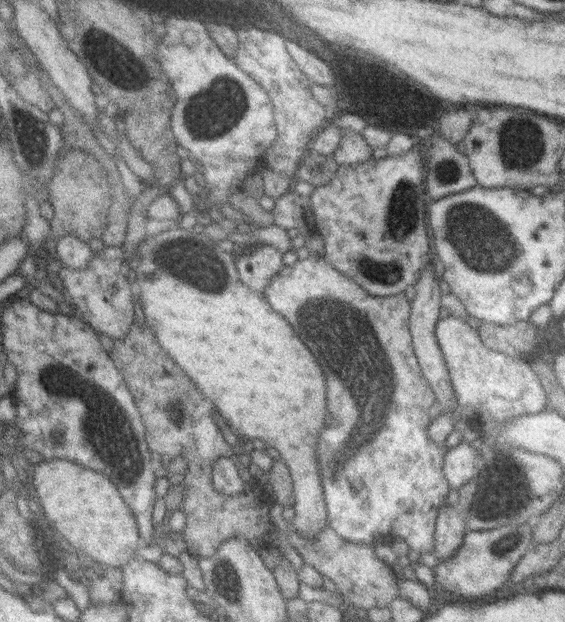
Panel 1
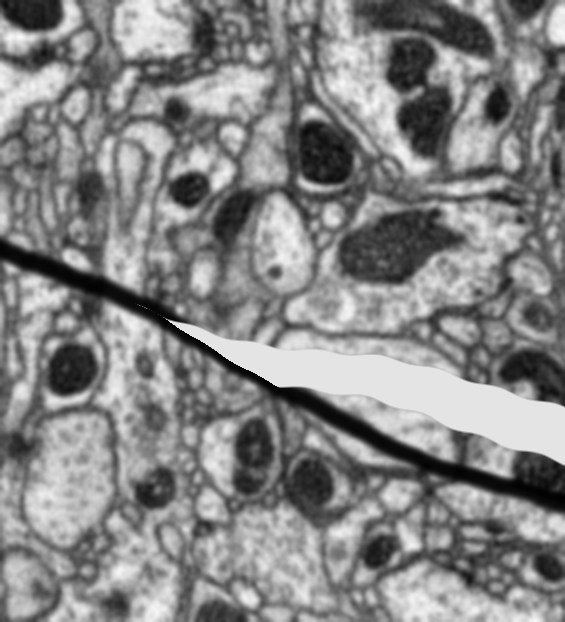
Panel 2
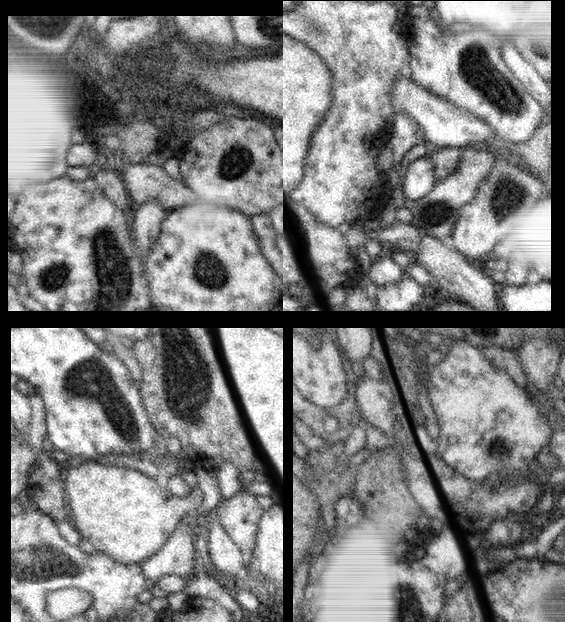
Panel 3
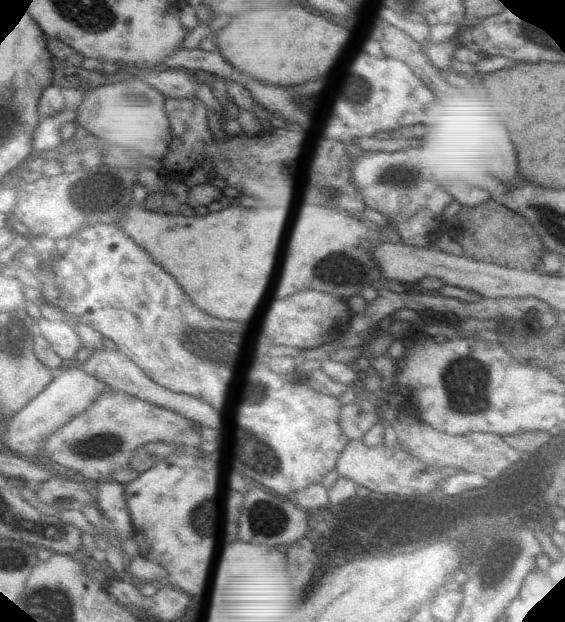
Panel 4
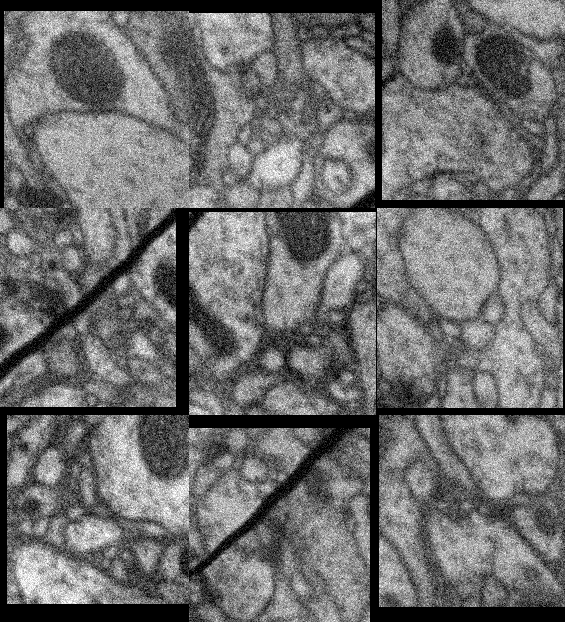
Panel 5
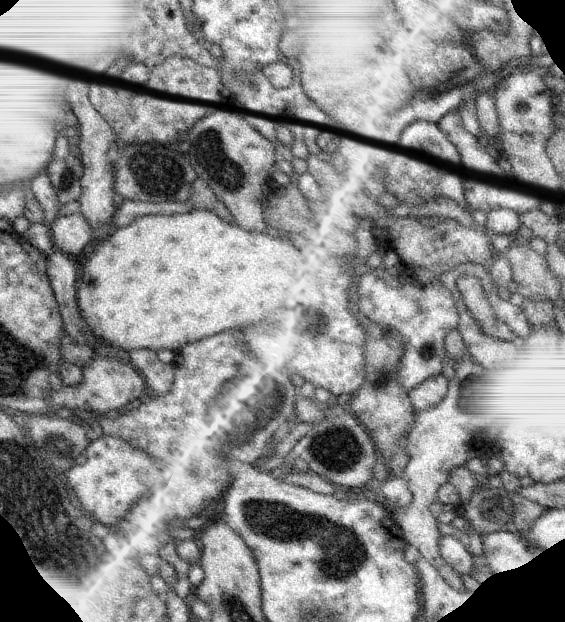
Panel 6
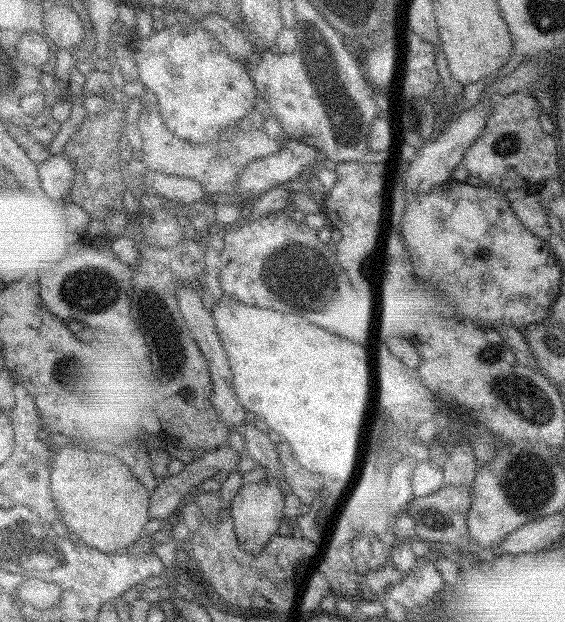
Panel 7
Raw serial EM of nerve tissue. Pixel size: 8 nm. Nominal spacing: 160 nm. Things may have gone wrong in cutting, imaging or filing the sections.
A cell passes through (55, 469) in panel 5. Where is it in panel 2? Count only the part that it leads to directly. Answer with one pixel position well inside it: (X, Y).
(398, 496)

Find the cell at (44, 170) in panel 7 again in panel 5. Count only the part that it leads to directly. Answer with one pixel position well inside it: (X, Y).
(276, 167)

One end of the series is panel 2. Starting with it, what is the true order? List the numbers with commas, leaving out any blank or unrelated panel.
2, 6, 5, 7, 3, 4, 1

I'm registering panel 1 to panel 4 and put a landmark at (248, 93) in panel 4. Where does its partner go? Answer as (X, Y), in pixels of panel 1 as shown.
(148, 499)

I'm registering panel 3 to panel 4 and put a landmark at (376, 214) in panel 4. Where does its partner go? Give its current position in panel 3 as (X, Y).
(449, 603)

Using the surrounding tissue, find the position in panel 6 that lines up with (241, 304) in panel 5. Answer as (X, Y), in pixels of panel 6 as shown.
(273, 558)

